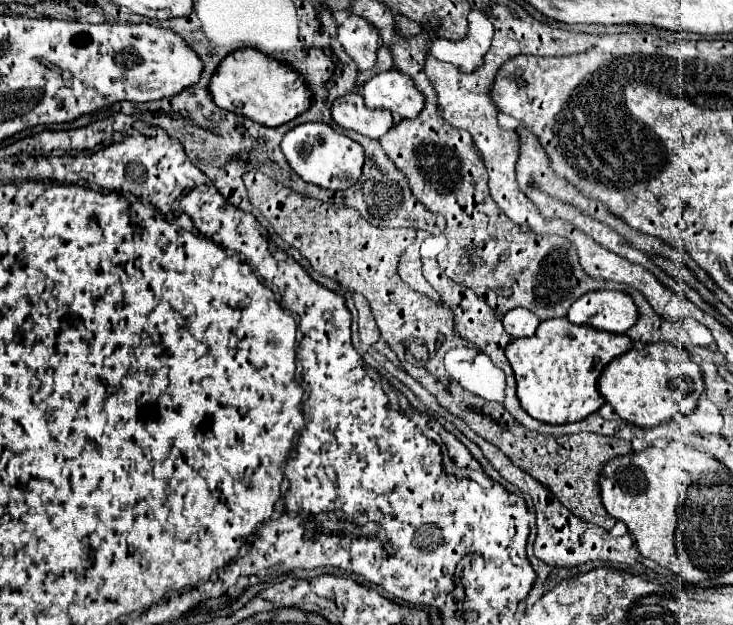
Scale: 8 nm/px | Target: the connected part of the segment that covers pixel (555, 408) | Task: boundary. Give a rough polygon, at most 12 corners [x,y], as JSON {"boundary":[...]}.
{"boundary":[[565,318],[511,340],[523,410],[579,422],[605,404],[597,380],[631,348]]}

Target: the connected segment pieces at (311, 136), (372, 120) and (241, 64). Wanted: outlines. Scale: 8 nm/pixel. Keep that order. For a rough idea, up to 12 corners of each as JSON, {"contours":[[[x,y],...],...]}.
{"contours":[[[321,122],[281,140],[291,170],[323,190],[353,186],[363,148]],[[357,92],[337,98],[331,116],[369,138],[395,124],[389,110],[369,110]],[[255,48],[227,54],[213,102],[281,126],[309,108],[299,74]]]}

